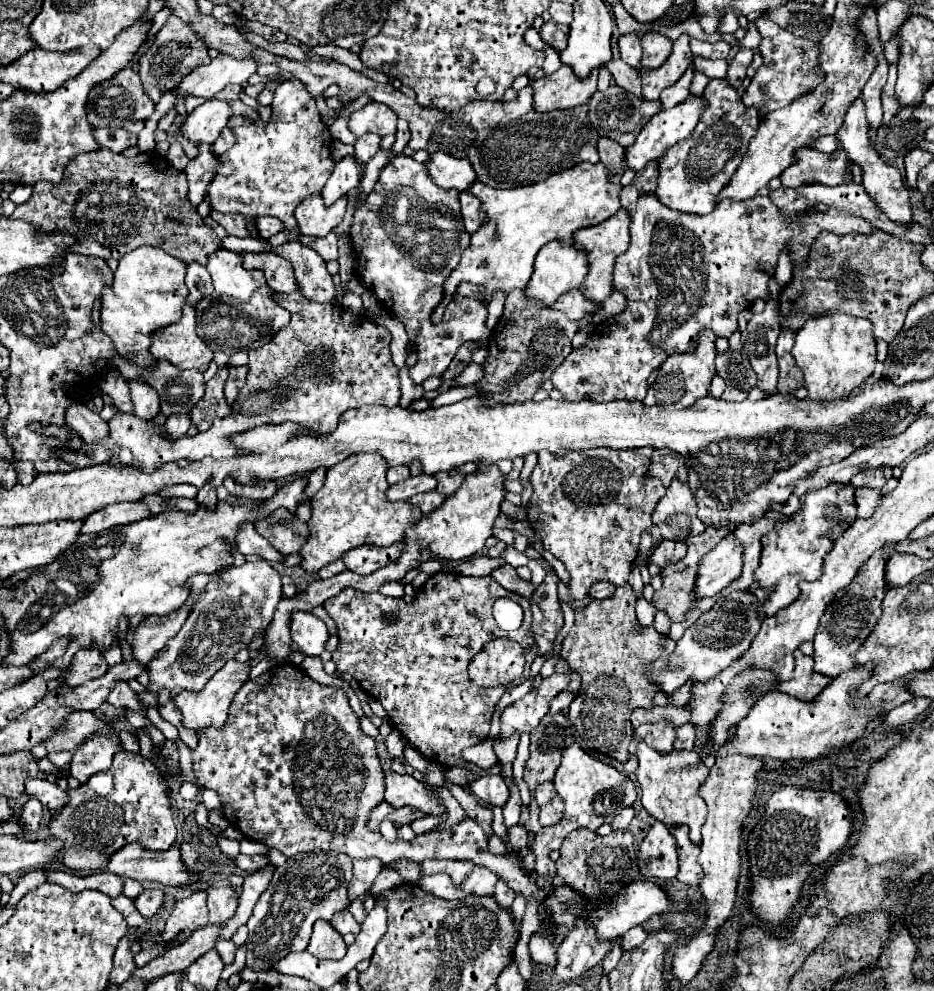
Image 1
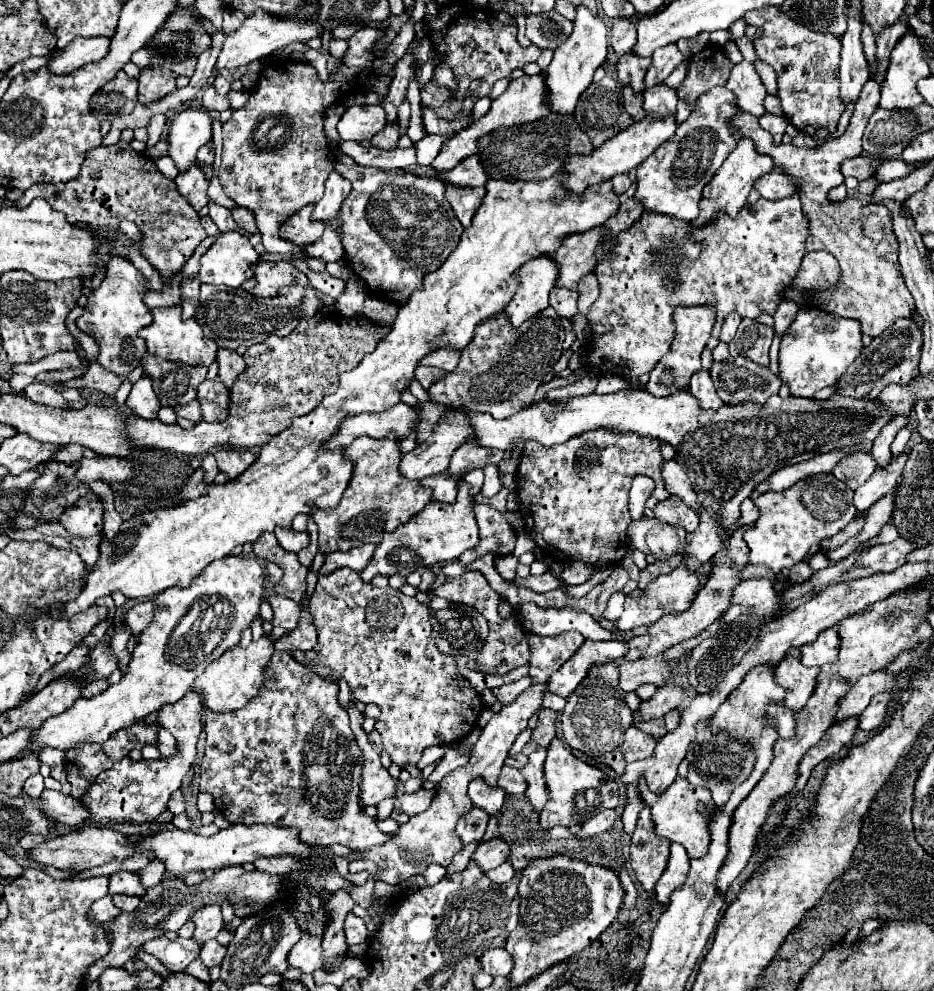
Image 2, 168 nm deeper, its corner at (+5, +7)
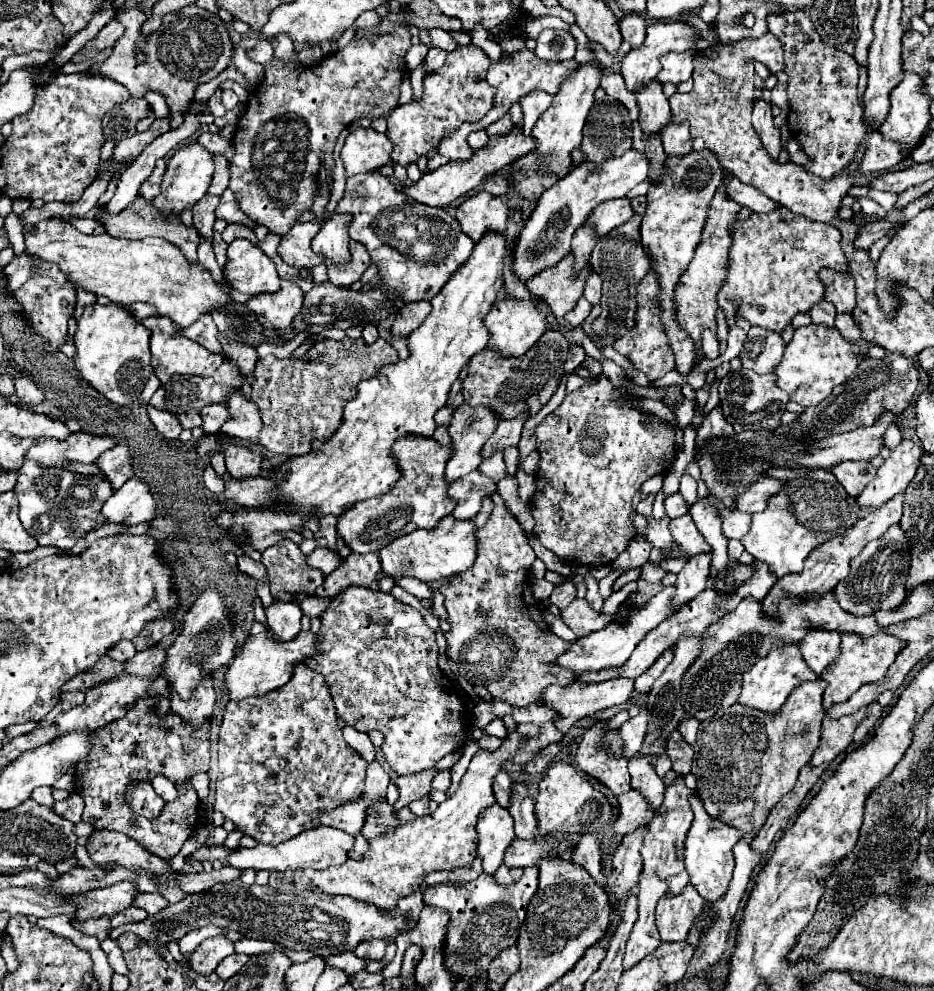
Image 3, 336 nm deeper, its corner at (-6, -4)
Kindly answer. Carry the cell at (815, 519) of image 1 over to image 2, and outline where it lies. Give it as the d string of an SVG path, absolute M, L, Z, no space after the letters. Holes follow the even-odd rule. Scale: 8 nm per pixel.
M832 474L800 480L800 484L794 484L784 492L760 494L754 504L760 510L760 516L754 526L744 532L744 540L750 548L750 562L764 562L776 574L780 574L782 568L808 560L818 550L820 540L840 532L856 514L852 490Z

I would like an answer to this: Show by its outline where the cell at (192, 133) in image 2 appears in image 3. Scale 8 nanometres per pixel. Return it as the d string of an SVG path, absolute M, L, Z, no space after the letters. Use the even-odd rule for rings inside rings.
M189 141L185 145L181 145L173 157L167 161L167 171L161 183L161 195L157 195L153 199L153 205L163 211L163 213L171 213L171 211L181 211L185 207L191 207L193 203L197 203L199 199L203 199L203 195L207 193L209 185L211 185L211 177L215 171L215 163L213 163L213 153L203 147L197 141Z

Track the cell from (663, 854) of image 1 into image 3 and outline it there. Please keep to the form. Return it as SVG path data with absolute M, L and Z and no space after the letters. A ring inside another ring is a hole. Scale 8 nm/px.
M677 779L675 785L669 785L665 789L665 799L663 805L659 807L659 815L647 825L647 835L645 843L641 847L641 857L643 857L643 871L639 877L639 919L633 925L631 937L627 941L625 957L623 957L623 969L633 967L639 963L647 953L651 953L655 947L659 947L661 937L655 925L655 907L657 901L669 891L671 895L678 895L689 883L689 875L683 867L684 843L693 821L693 811L689 807L687 797L697 795L697 791L691 791L685 787L683 779Z

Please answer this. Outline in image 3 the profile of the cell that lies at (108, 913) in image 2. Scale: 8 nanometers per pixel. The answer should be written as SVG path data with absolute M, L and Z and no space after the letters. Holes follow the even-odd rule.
M103 915L103 917L99 917L99 919L89 919L89 921L85 921L85 923L79 923L79 921L71 921L71 923L73 923L73 927L77 927L79 931L83 931L83 933L87 933L87 935L93 935L93 937L97 937L99 941L109 939L109 933L111 933L111 917L107 917L107 915Z

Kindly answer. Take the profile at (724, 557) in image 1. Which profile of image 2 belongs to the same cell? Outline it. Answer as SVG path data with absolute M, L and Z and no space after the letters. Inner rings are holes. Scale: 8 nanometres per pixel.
M710 562L702 564L702 566L700 566L698 570L694 570L694 572L688 572L684 566L680 566L680 568L672 570L670 574L664 574L664 576L658 576L656 580L652 580L652 584L648 584L648 588L644 588L644 590L636 588L632 594L626 596L624 612L622 612L622 616L616 620L616 624L614 624L612 630L628 632L628 630L634 630L634 628L640 628L640 626L650 626L650 624L654 624L658 618L662 618L664 614L688 610L688 606L690 606L690 602L692 602L692 596L696 596L696 588L698 588L698 578L700 578L700 574L706 574L710 568L712 568Z

